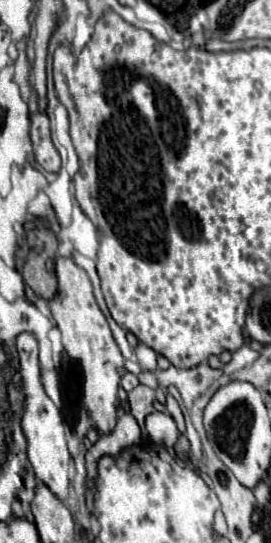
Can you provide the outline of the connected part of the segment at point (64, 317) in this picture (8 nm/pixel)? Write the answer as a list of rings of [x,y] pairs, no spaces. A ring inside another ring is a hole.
[[[58,257],[56,259],[56,277],[58,277],[58,293],[50,299],[50,311],[52,317],[62,333],[62,343],[66,349],[66,355],[78,363],[82,369],[82,399],[84,409],[88,417],[94,423],[94,429],[100,435],[112,433],[118,421],[118,387],[120,387],[120,365],[124,365],[124,357],[118,351],[118,345],[114,343],[112,331],[108,327],[108,321],[100,307],[96,305],[96,299],[92,295],[92,283],[88,275],[72,261]]]

